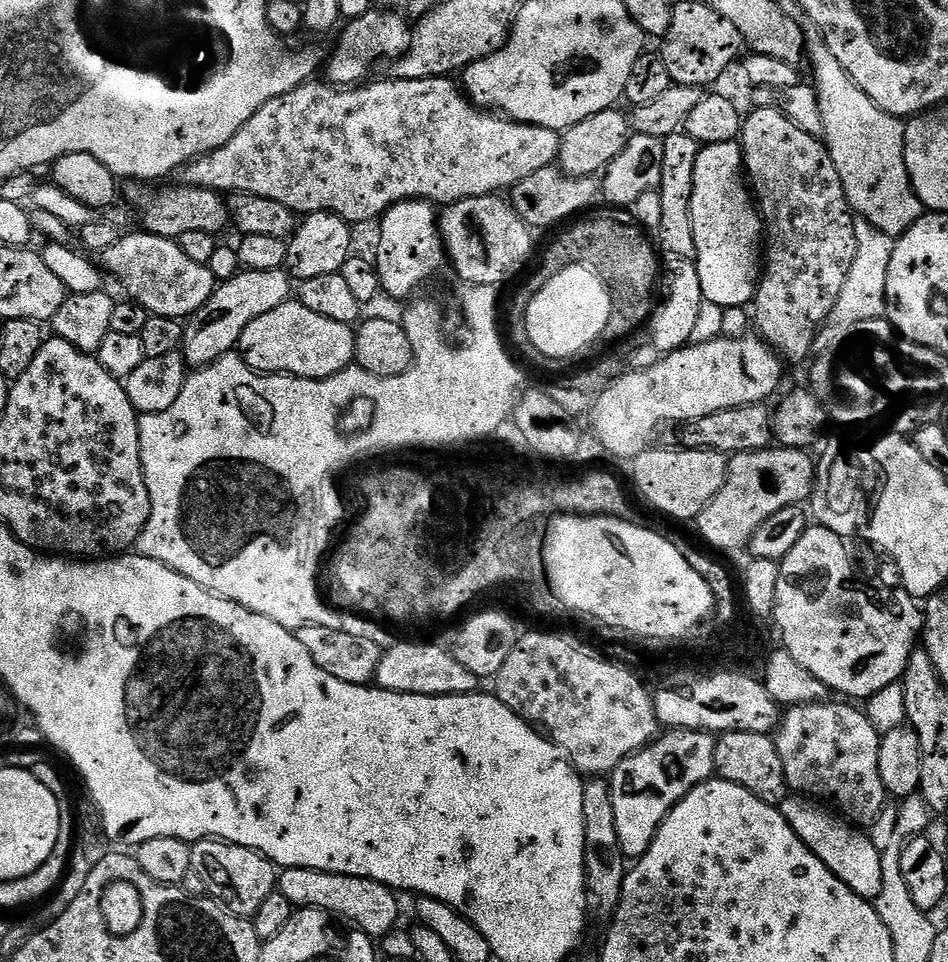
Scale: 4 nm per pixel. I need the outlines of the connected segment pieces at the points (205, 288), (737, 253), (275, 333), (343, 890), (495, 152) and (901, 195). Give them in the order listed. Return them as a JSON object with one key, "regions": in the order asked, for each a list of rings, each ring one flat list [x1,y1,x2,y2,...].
{"regions":[[[137,230,129,234,121,235,120,240,110,246,102,253,102,268,105,273,108,272,128,291,127,299,140,304,153,316,165,316,183,321,185,318,191,318,196,315,196,311,216,293,218,281,207,264,194,262,183,252,182,246,170,238,155,236,152,232]],[[737,141,718,142,717,144,705,144,698,154,698,162,694,162,694,190,690,198,690,218,694,222,694,246,696,247,696,269,698,270,698,279,702,282,702,294,705,301,714,306,723,308,748,308,752,299,756,296,756,286,760,283,762,275,762,241,766,236,764,221,760,215,760,209,750,191,750,185,744,173,744,150]],[[292,298,287,304,270,310,270,314,262,314,262,318,254,318,254,322,250,322,246,330,242,330,238,354,255,372,301,376,304,380,325,380,355,361,356,333,353,325,334,322,331,318,322,318,322,314,314,314,314,310,306,310,306,306,302,306,299,299]],[[285,868,278,876,278,890,290,898,293,909,321,908,333,917,341,916,342,919,349,920,353,929,373,938,385,936,391,928,397,927,399,921,396,920,400,916,397,893,370,878,319,872,309,868]],[[439,76,425,80,394,80,391,78,378,80,376,78,359,86,337,86,331,82,303,84,266,102,266,106,262,106,262,110,255,112,250,122,246,122,246,126,242,126,242,130,238,130,238,134,234,134,234,138,230,138,226,146,208,153,207,156,196,157,183,169,183,183,194,188,210,188,221,194,245,192,254,194,258,198,274,198,274,202,282,202,282,206,290,206,290,210,297,214,333,212,341,216,343,220,347,220,349,224,359,226,359,224,366,223,367,220,379,221,389,208,395,204,401,204,404,200,426,200,436,206,447,206,466,198,500,194,503,193,503,188,504,191,511,190,518,182,536,176,538,170,553,167,557,163,560,155,561,133,533,124,520,124,516,120,509,120,503,114,485,110,483,107,475,108,460,93,460,88,454,81,455,79,447,76]],[[809,39,806,52,810,60,812,56,812,68,816,71,814,87,822,110,823,139,834,158,834,166,838,166,849,206,859,219,878,226,882,234,890,234,893,238,903,236,904,231,926,212,906,170,904,124,882,111,853,82,823,39]]]}

